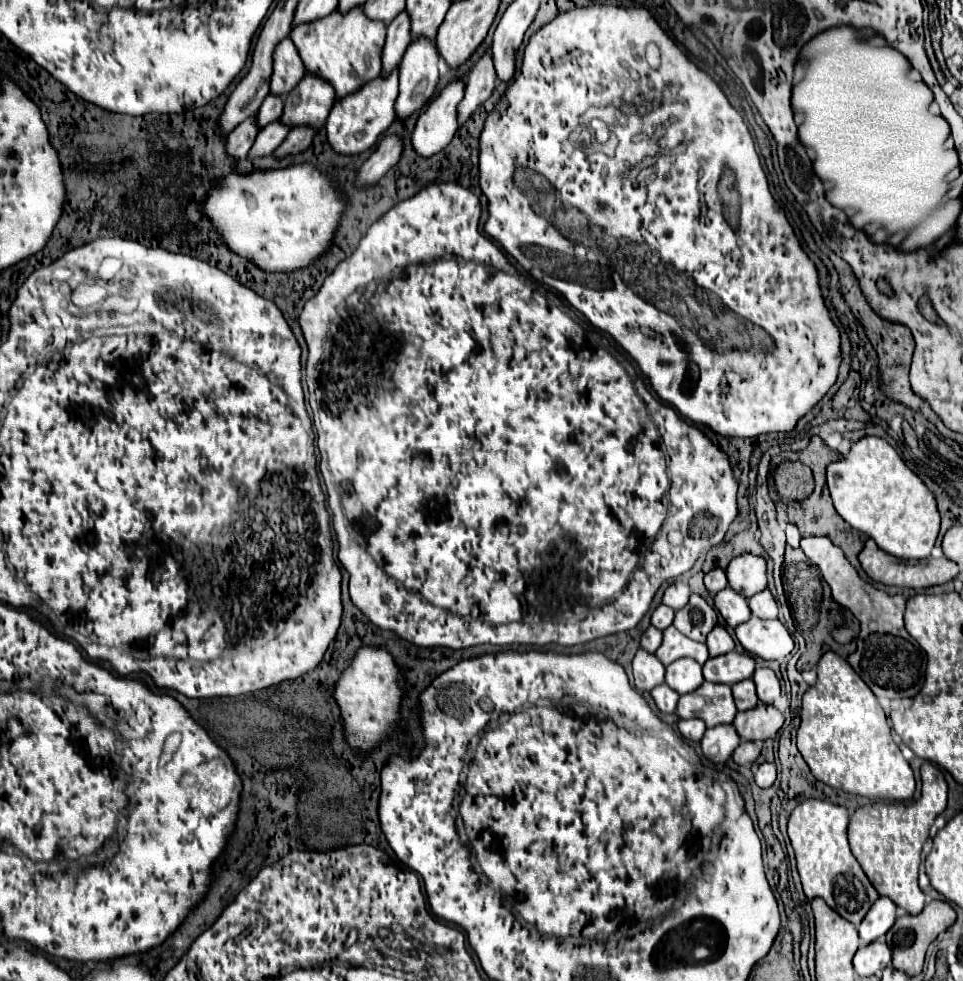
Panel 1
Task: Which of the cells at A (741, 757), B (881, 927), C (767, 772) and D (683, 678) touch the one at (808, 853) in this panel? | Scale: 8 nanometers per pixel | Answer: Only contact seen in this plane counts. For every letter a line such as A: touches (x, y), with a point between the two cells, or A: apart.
A: apart
B: touches (867, 911)
C: apart
D: apart

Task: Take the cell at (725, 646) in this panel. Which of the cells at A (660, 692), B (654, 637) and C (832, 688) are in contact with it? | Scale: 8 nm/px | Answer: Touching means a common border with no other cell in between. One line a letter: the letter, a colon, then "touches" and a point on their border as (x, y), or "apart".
A: apart
B: apart
C: apart

